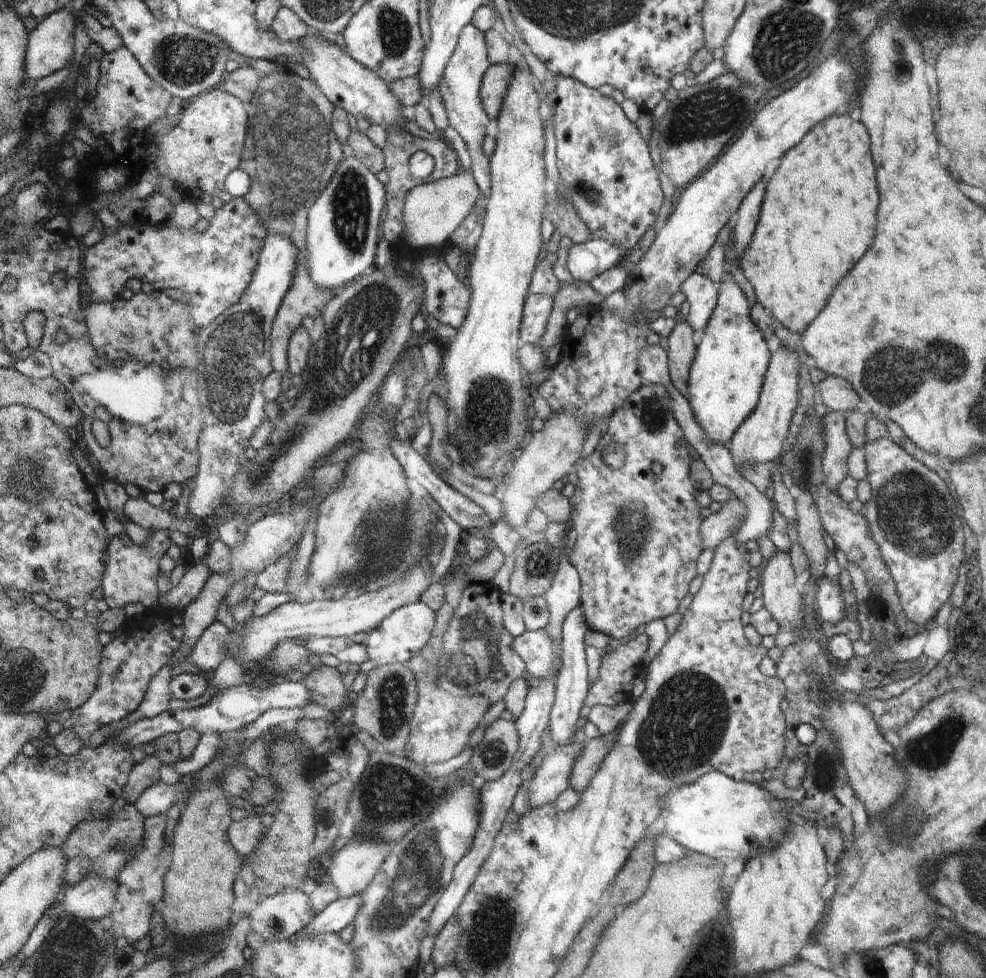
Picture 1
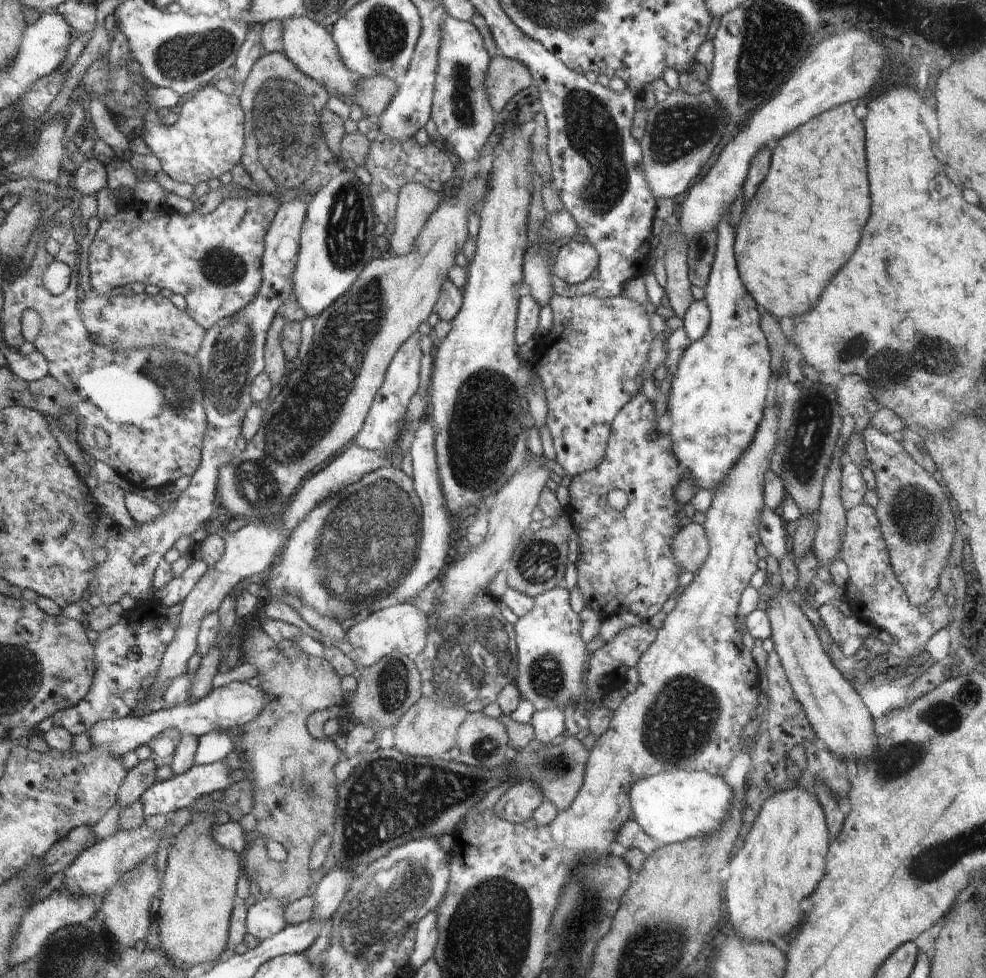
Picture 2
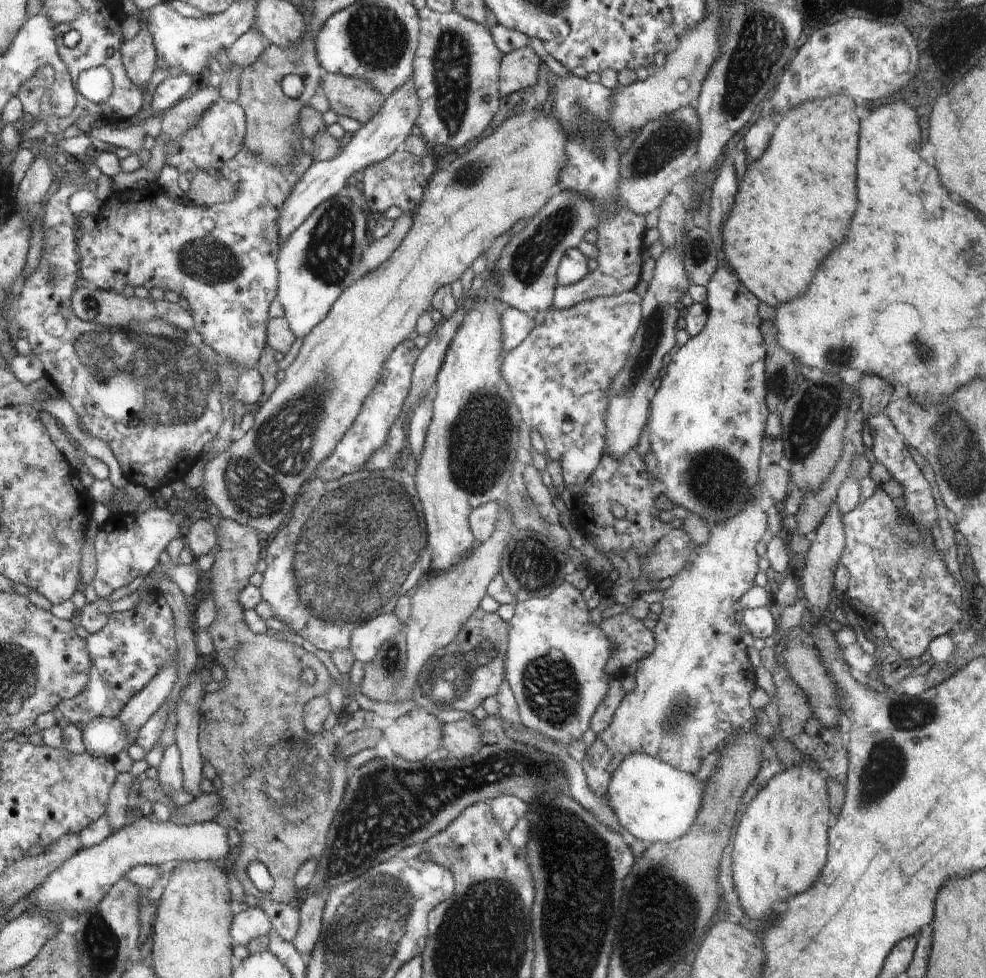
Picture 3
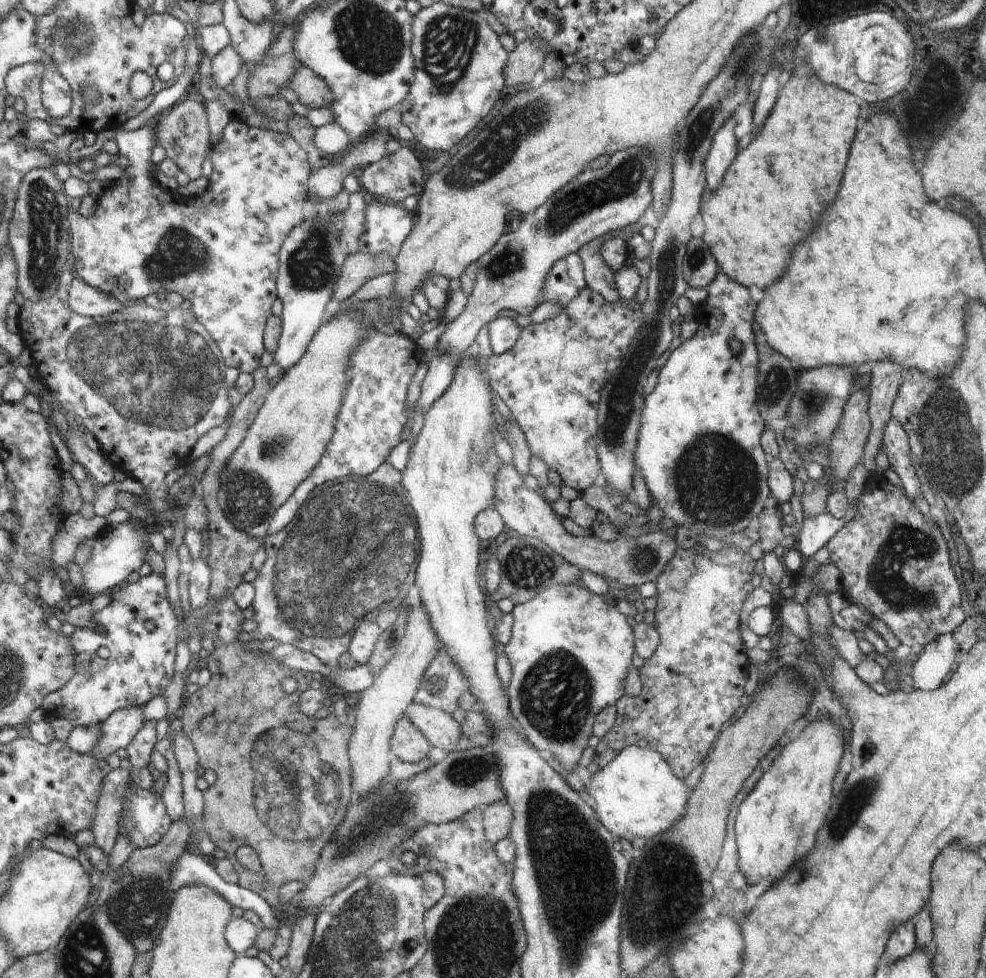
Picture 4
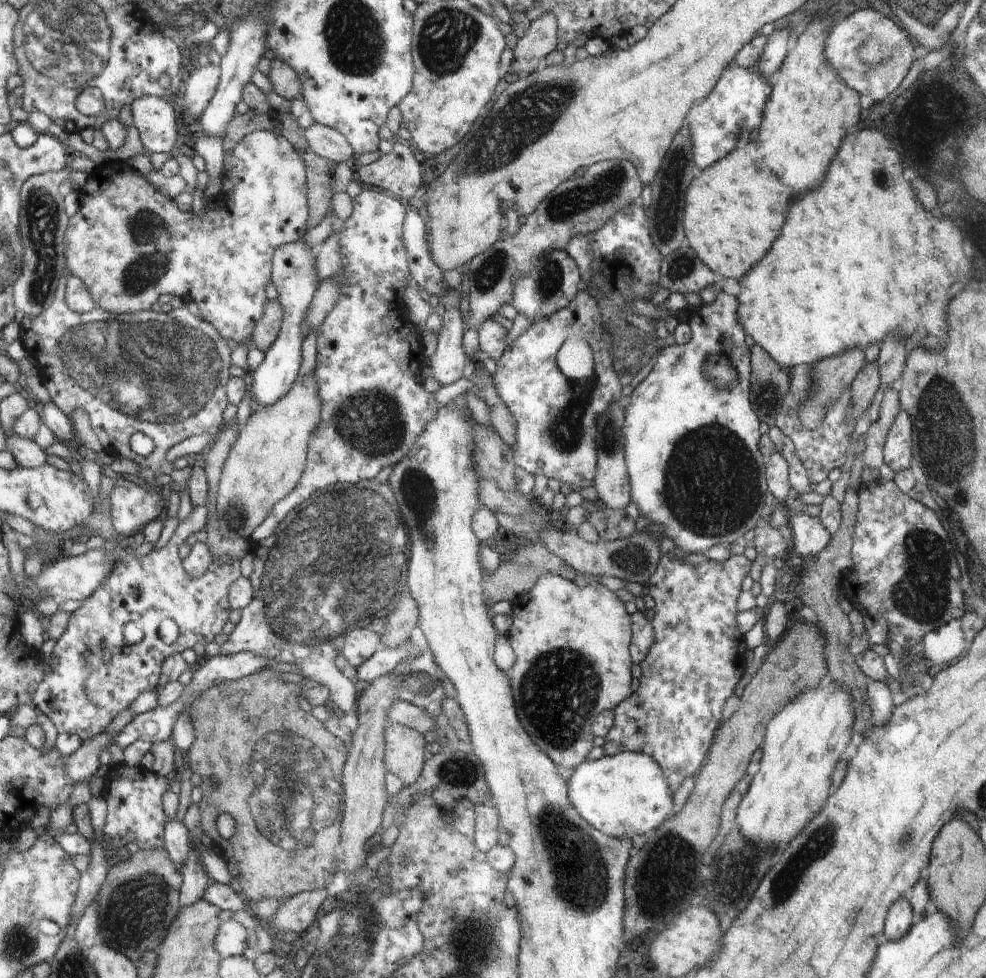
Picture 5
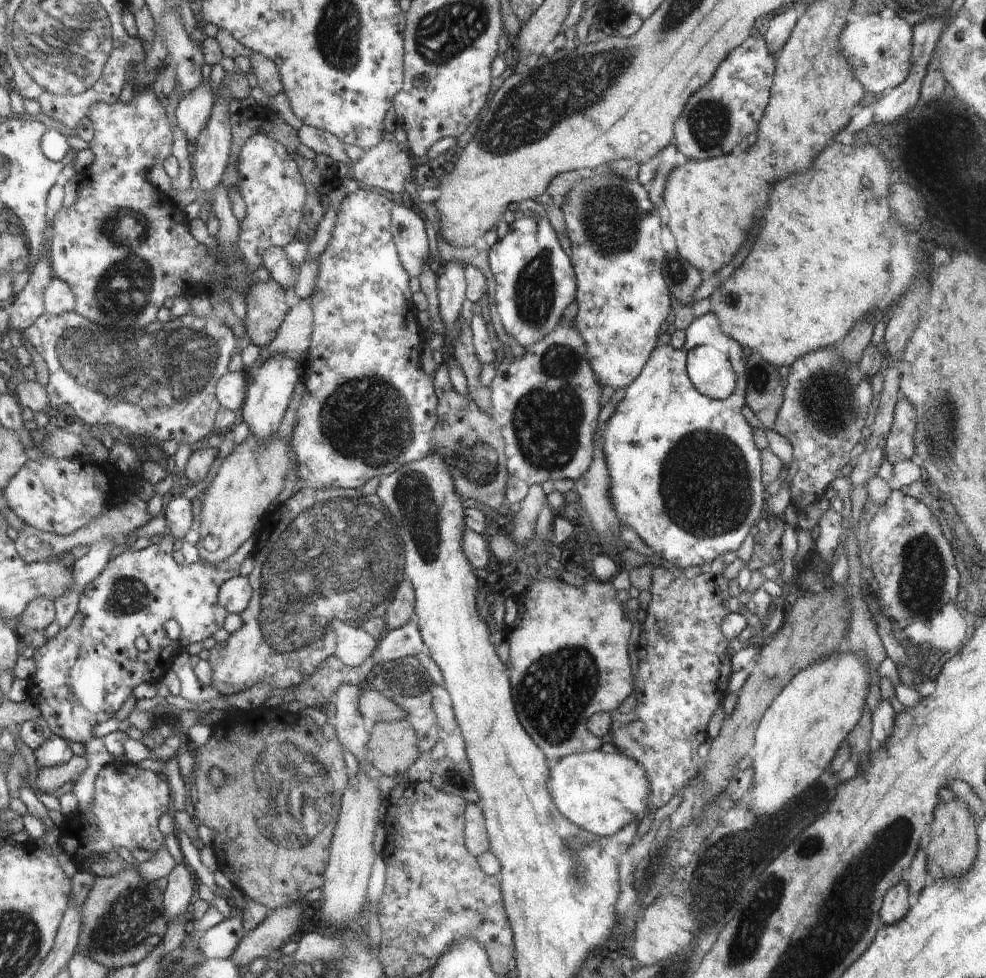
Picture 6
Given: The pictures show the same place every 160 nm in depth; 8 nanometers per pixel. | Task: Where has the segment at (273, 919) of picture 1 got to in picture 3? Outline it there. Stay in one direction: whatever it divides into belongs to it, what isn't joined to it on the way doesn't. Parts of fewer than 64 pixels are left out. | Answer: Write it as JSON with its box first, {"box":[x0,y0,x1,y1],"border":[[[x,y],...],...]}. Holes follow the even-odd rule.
{"box":[232,907,273,950],"border":[[[248,907],[235,916],[232,923],[232,942],[240,950],[245,950],[246,944],[257,936],[264,936],[273,930],[270,919],[260,907]]]}

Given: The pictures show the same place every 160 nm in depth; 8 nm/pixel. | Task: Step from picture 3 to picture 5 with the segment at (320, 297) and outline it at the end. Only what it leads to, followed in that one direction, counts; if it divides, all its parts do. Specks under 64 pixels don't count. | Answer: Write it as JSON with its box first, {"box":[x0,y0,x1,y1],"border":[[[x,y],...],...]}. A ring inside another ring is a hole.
{"box":[248,240,322,408],"border":[[[300,240],[283,244],[273,256],[272,283],[278,292],[277,301],[283,308],[283,319],[280,332],[272,346],[265,352],[262,364],[248,375],[250,389],[260,408],[275,404],[277,400],[282,399],[298,378],[298,368],[302,362],[300,348],[304,342],[304,322],[307,322],[315,292],[322,282],[318,279],[316,271],[316,257],[312,256],[310,249],[304,241]]]}

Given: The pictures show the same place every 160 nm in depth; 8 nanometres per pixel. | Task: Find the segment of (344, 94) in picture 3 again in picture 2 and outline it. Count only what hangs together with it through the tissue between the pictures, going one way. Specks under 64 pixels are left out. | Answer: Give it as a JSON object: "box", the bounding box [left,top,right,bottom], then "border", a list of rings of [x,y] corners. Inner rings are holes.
{"box":[352,76,397,118],"border":[[[383,76],[362,79],[357,85],[357,94],[352,100],[368,114],[368,118],[380,117],[397,93],[397,81]]]}

